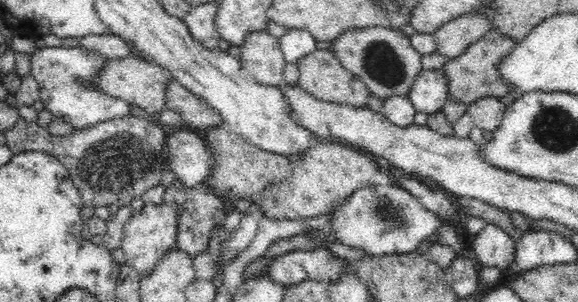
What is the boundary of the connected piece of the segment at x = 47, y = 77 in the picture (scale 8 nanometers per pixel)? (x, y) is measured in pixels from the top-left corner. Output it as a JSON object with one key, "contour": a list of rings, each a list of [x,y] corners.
{"contour":[[[42,47],[36,48],[31,55],[31,76],[39,84],[39,99],[55,119],[65,120],[73,125],[75,130],[93,127],[102,121],[109,121],[115,117],[125,117],[131,114],[130,103],[122,99],[115,99],[104,91],[99,91],[94,85],[98,71],[109,58],[97,53],[74,47]]]}

